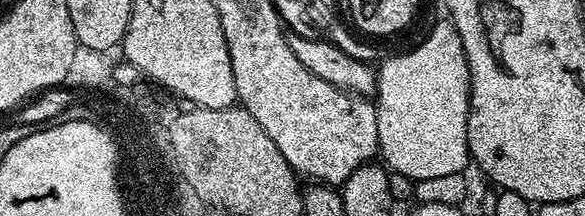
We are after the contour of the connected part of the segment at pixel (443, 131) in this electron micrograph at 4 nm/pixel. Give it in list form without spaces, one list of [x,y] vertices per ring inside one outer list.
[[[444,22],[445,23],[435,24],[433,32],[431,32],[430,35],[414,49],[414,51],[409,51],[406,55],[397,55],[394,59],[387,60],[382,67],[378,66],[376,68],[377,93],[375,96],[375,106],[377,108],[377,124],[379,125],[379,141],[377,142],[377,150],[380,158],[387,164],[390,172],[405,175],[414,181],[430,179],[431,177],[447,177],[451,173],[459,175],[466,170],[464,167],[467,165],[470,166],[471,163],[469,147],[467,146],[467,117],[469,116],[469,66],[467,65],[467,57],[463,53],[463,45],[461,44],[459,33],[453,28],[452,22]]]

